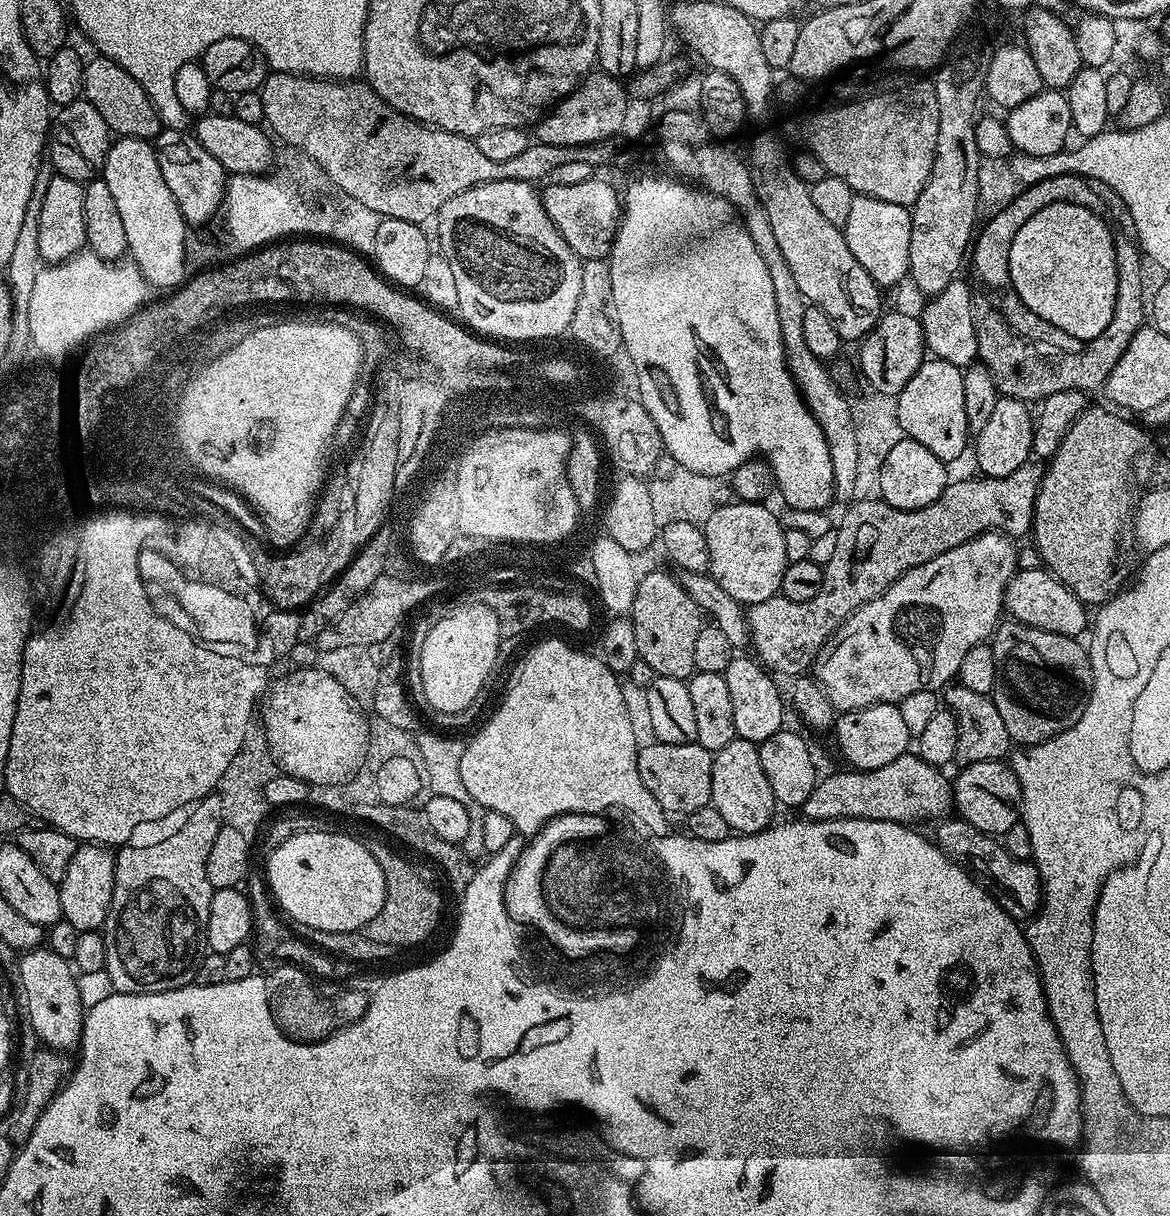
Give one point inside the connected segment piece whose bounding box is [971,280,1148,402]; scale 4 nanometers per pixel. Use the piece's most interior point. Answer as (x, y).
(1019, 371)

